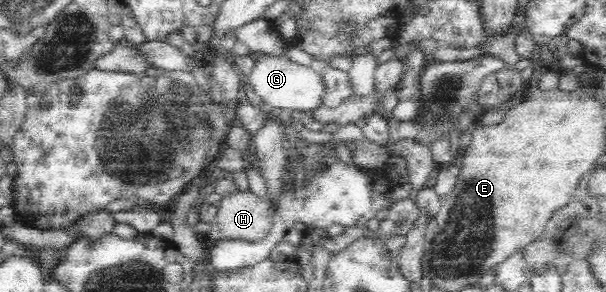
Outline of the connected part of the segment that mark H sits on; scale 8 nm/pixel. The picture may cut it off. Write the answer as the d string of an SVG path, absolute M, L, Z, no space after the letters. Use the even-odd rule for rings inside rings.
M251 191L222 198L217 207L218 213L206 236L216 243L222 240L256 243L267 237L273 227L270 206Z

